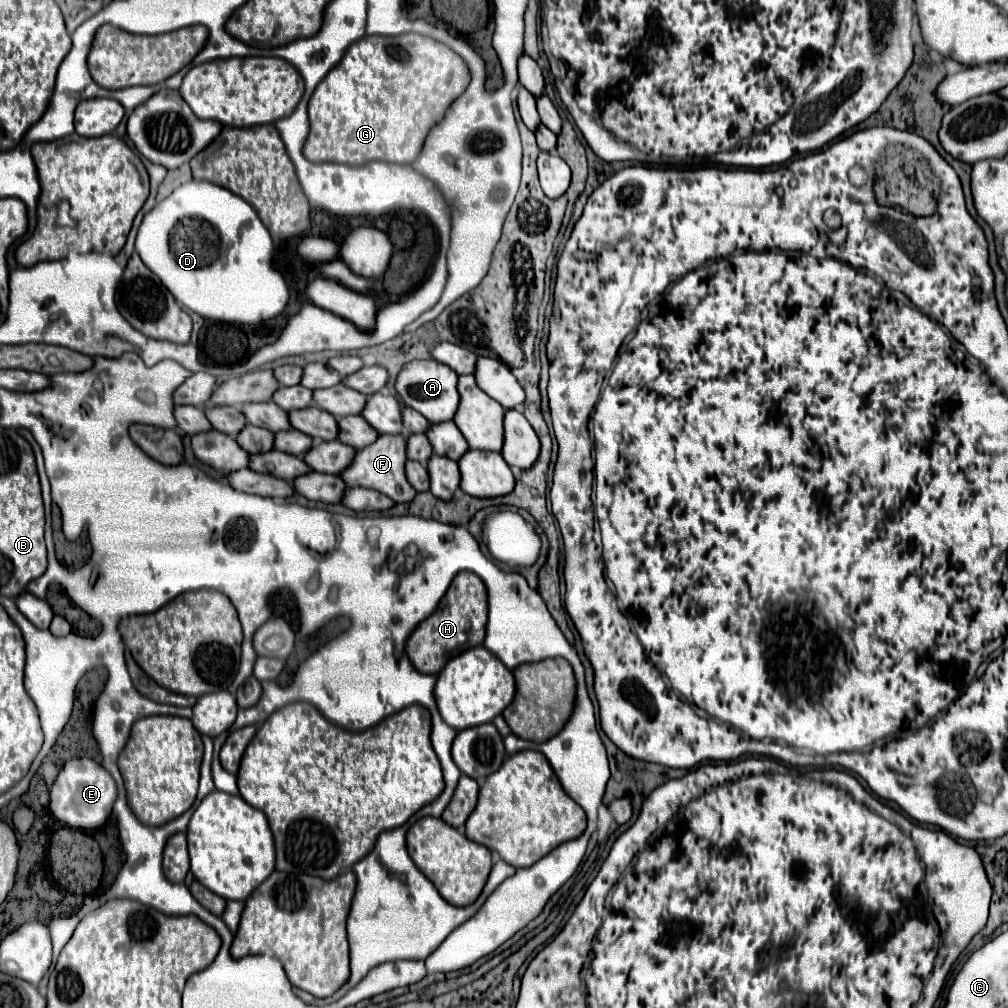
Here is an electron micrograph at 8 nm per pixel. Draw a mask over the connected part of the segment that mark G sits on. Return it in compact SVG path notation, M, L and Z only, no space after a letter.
M404 33L398 37L374 37L374 35L366 35L360 41L356 41L344 55L344 59L326 75L326 79L320 83L320 87L316 87L310 103L308 103L308 115L310 115L310 135L306 139L304 145L304 157L312 163L318 165L330 165L330 167L364 167L368 165L368 181L372 181L372 191L376 187L376 161L384 161L384 163L398 163L398 165L410 165L416 161L416 157L420 155L422 147L424 147L424 139L428 137L428 131L432 127L436 127L436 123L440 123L440 119L446 115L448 107L466 91L468 87L468 79L470 79L470 71L468 65L464 63L464 59L460 59L448 45L432 39L432 37L424 37L418 33Z

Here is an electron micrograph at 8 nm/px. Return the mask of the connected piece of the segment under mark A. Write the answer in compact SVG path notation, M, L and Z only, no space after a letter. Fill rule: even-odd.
M434 359L412 361L412 363L404 365L404 369L400 371L398 381L396 381L396 391L400 393L400 397L404 399L404 403L408 407L422 413L430 423L442 423L442 421L454 419L456 407L460 403L456 383L458 383L458 373L454 369L450 369L448 365L438 363Z

